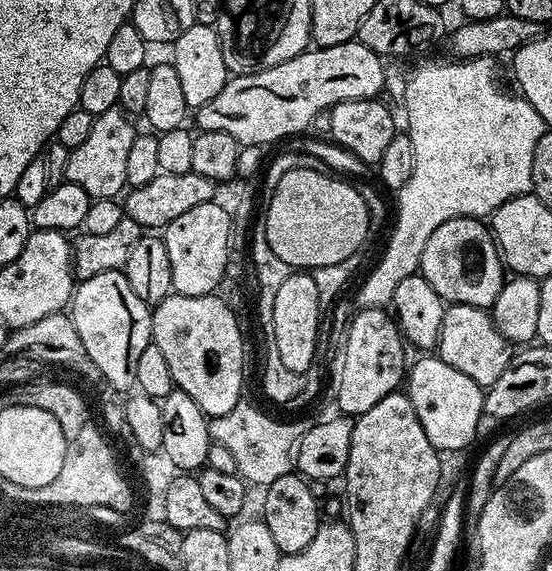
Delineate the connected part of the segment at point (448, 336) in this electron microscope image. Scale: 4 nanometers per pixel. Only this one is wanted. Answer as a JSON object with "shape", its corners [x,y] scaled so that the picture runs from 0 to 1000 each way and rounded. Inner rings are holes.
{"shape":[[[808,532],[803,573],[788,606],[790,623],[815,637],[873,678],[884,678],[911,657],[922,639],[926,601],[900,578],[891,553],[880,543],[851,534]]]}

